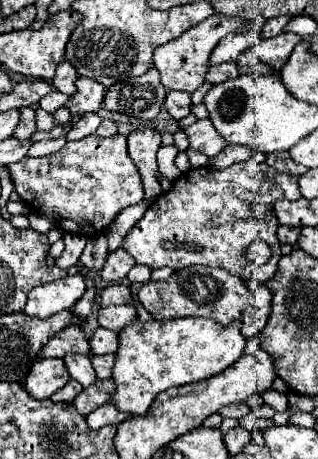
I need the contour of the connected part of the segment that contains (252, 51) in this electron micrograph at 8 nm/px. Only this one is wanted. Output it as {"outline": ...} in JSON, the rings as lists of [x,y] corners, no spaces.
{"outline":[[[281,33],[277,37],[265,39],[253,47],[249,47],[245,53],[255,57],[257,61],[265,61],[265,65],[271,65],[273,69],[281,69],[287,61],[287,57],[291,55],[293,47],[299,43],[301,39],[295,37],[293,33]]]}

